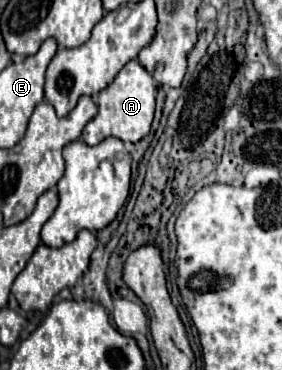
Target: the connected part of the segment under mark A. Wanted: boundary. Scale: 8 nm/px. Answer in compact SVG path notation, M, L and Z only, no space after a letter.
M130 60L118 72L118 76L112 80L112 84L108 84L96 96L98 114L84 126L82 140L86 144L90 144L90 146L102 142L108 136L116 136L116 138L120 138L124 142L138 142L138 140L142 140L150 132L150 126L152 126L154 98L156 98L154 78L136 60Z

